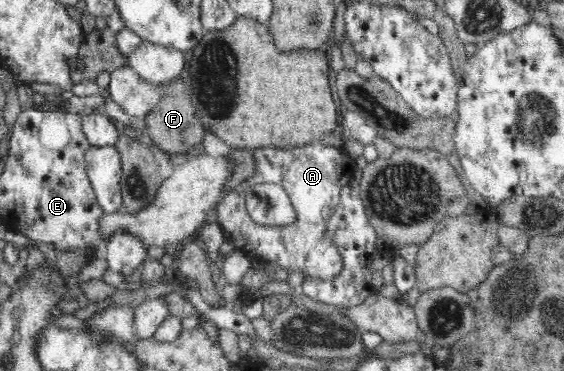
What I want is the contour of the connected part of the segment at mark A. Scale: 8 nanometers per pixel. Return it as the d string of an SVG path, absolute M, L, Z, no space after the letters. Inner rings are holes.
M311 142L298 149L277 147L250 150L253 161L251 177L243 180L218 207L218 223L227 241L235 248L248 252L251 259L274 261L291 273L299 270L309 277L331 279L343 268L343 258L330 236L328 223L340 205L341 190L352 178L355 161L342 147ZM258 183L281 185L292 204L293 220L287 223L256 222L247 212L247 187Z

